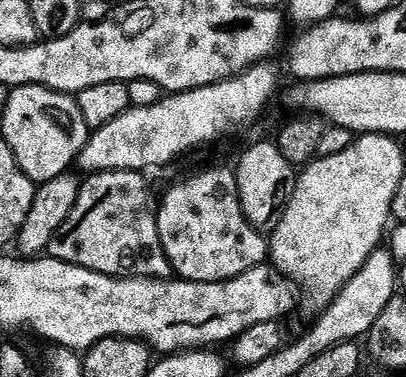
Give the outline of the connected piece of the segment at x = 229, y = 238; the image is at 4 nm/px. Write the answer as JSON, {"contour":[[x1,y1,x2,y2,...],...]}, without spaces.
{"contour":[[210,166,207,170,202,170,199,174,190,174,187,178,182,178,163,198,160,198,160,205,156,210,158,216,158,231,160,232,160,244,170,261,170,269,181,281,184,282,223,282,229,278,240,276,248,272,248,268,256,268,267,261,270,253,270,244,267,235,261,230,257,230,252,223,244,216,242,205,240,204,240,192,238,191,238,175,233,169,226,166]]}

